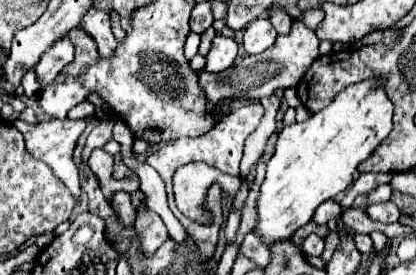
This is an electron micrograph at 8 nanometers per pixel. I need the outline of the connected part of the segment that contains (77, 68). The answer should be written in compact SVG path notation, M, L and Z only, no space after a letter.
M75 30L75 34L69 34L69 38L75 44L75 60L69 66L65 66L65 72L67 74L81 74L93 62L99 60L99 52L97 52L93 38L89 38L89 34L85 34L83 30Z

